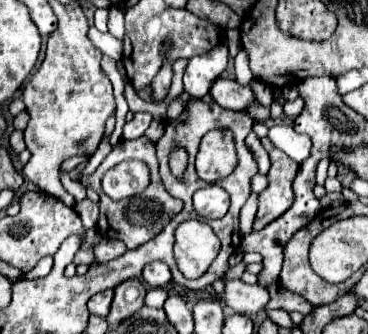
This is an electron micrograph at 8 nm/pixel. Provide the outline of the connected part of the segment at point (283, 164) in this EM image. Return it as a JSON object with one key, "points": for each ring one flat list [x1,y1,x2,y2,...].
{"points":[[262,138,262,146,268,150,272,168,268,172,268,186,258,196,258,212,254,220,254,230,262,230,268,222,276,220,284,214,294,198,292,198,292,182,298,172,298,164,288,158,282,150,278,150,268,138]]}

